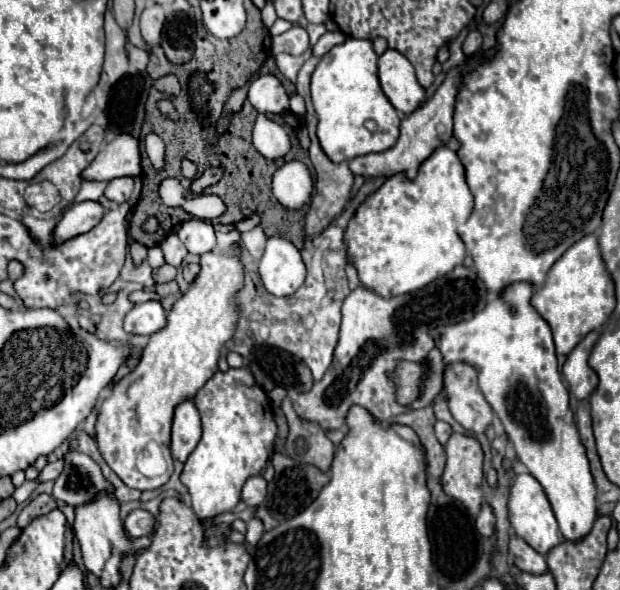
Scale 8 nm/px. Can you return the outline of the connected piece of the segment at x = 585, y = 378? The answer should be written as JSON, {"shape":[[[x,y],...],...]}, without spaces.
{"shape":[[[590,332],[570,354],[566,364],[562,366],[564,378],[570,382],[570,394],[576,398],[588,398],[596,390],[596,374],[588,366],[588,356],[598,340],[598,332]]]}

